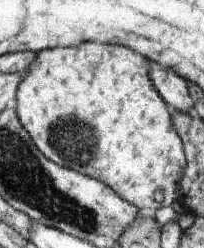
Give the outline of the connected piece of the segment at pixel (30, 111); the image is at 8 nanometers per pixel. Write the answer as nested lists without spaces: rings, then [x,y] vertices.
[[[84,42],[78,46],[56,47],[44,49],[36,52],[36,59],[32,61],[31,67],[24,72],[24,77],[20,81],[19,91],[16,93],[17,108],[20,122],[32,137],[37,149],[45,154],[52,162],[63,166],[65,169],[92,177],[105,185],[112,187],[120,194],[125,201],[137,206],[139,209],[159,209],[167,207],[178,198],[178,188],[180,181],[187,169],[187,157],[184,153],[183,141],[178,131],[174,128],[168,104],[160,96],[150,77],[150,60],[144,55],[137,53],[136,50],[124,45]]]

